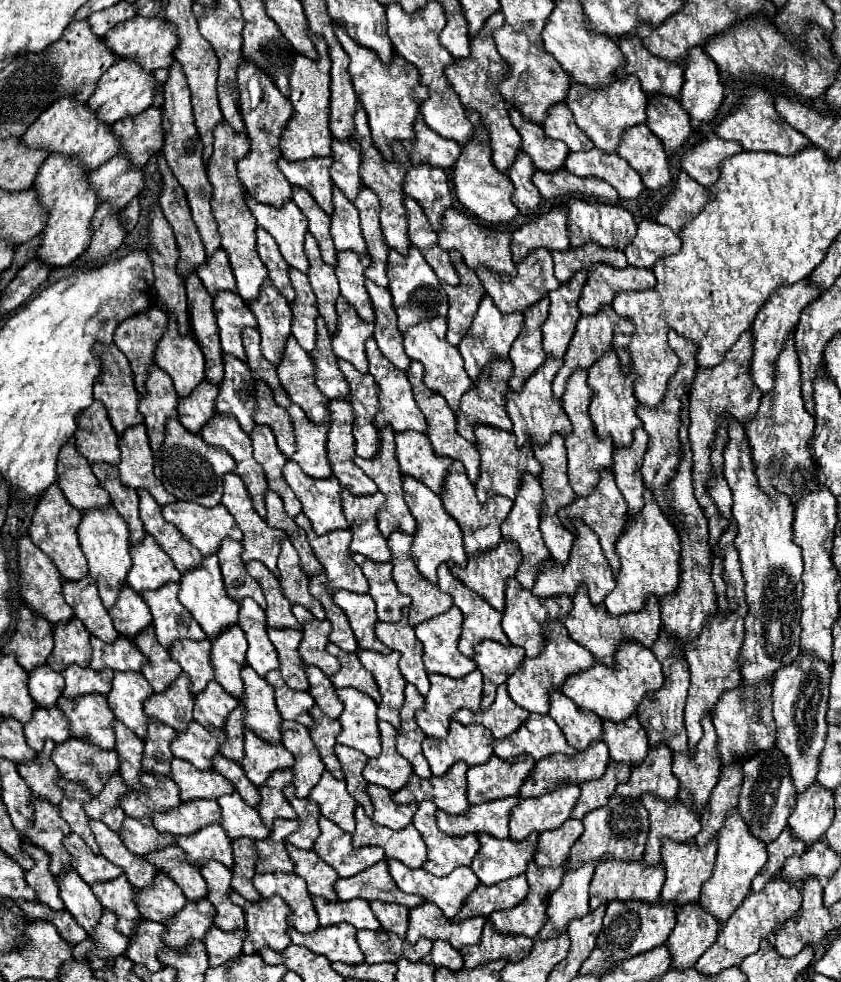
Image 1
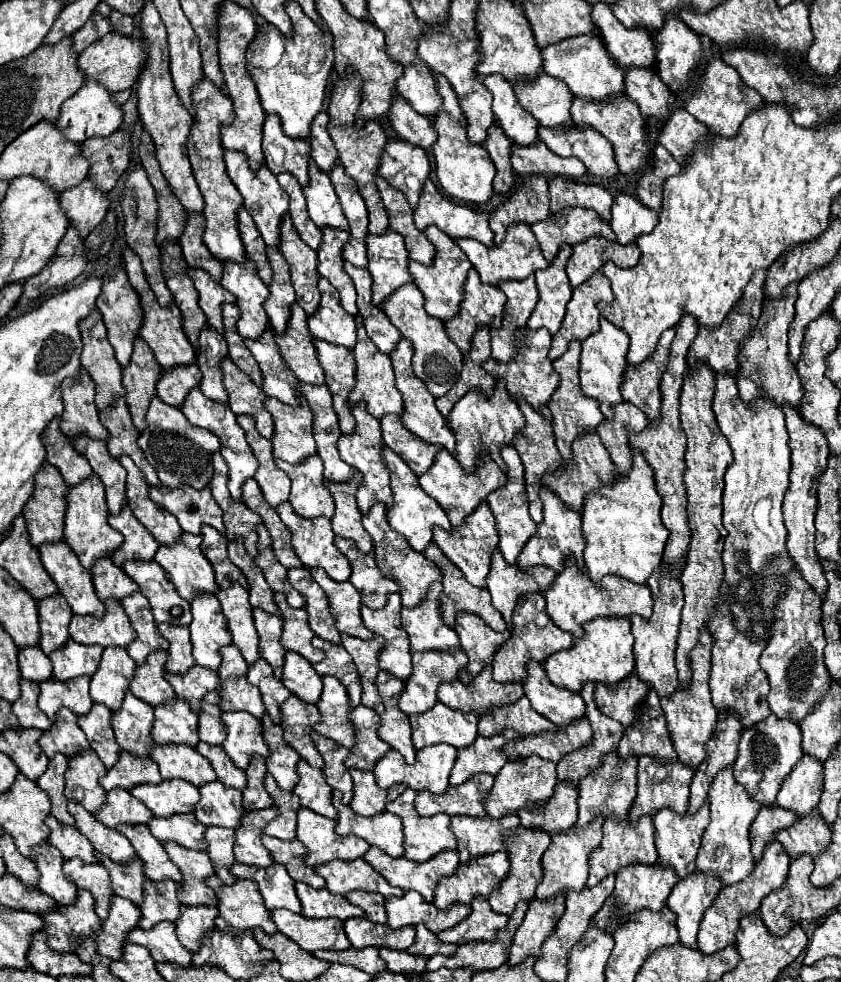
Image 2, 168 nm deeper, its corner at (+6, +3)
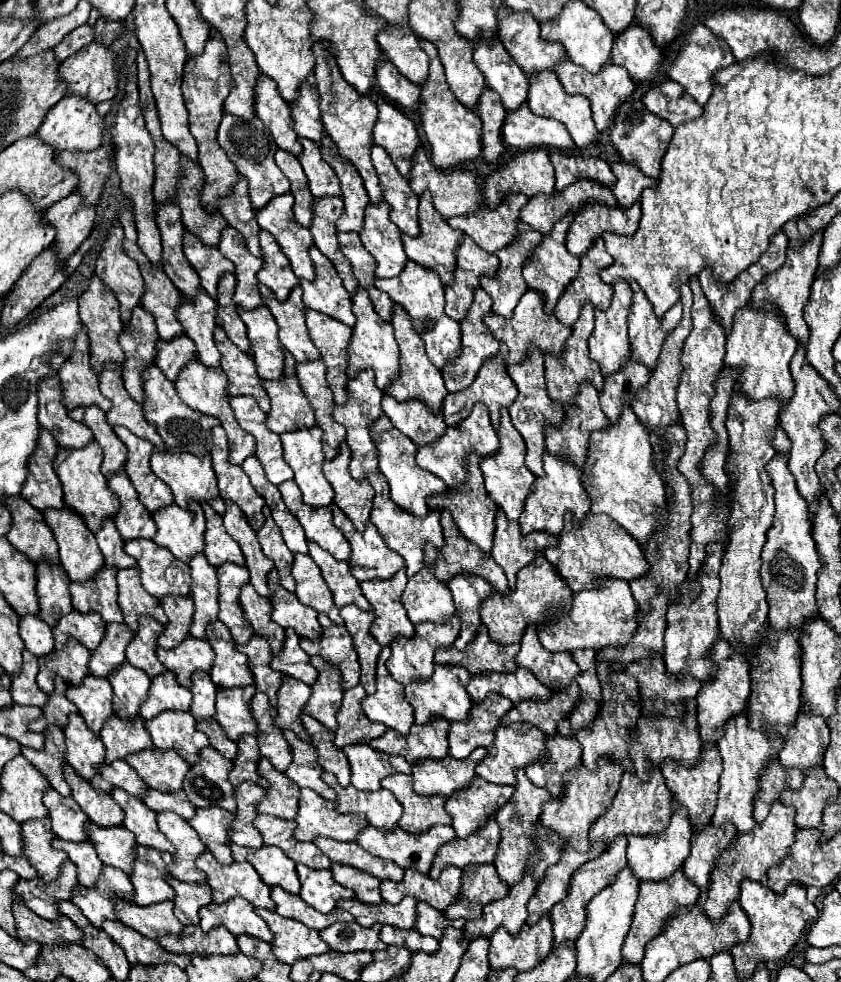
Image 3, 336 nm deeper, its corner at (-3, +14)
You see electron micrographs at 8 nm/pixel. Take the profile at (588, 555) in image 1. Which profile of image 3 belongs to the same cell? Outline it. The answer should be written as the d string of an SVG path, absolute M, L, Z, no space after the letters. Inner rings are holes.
M546 450L544 454L544 476L536 478L532 492L528 494L524 502L524 512L520 514L520 526L524 534L536 532L536 530L546 530L554 536L560 534L564 526L564 514L570 510L574 512L576 520L582 520L584 514L590 510L590 502L586 496L586 490L582 488L582 470L574 466L572 462L564 462L562 458L556 458Z

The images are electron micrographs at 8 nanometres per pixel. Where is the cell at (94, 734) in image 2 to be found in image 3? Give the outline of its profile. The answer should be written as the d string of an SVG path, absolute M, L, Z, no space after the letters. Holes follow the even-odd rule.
M84 676L78 686L68 686L66 696L70 702L76 704L80 716L88 724L88 728L100 734L100 726L108 716L114 714L112 710L112 686L108 678L98 676Z

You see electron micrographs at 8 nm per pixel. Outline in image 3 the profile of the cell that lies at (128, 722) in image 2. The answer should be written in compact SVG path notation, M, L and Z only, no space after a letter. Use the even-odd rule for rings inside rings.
M124 662L114 672L110 672L108 680L114 688L114 712L124 720L134 718L140 710L140 702L144 702L148 694L150 676L144 670L134 668L130 662Z

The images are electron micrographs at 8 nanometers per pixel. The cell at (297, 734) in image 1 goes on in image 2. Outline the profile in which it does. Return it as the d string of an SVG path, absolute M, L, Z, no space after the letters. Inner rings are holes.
M263 715L261 725L267 737L267 743L271 745L271 757L267 759L267 771L275 777L277 785L283 791L293 791L299 781L299 775L297 775L297 763L301 761L299 753L291 749L291 745L285 743L281 725L275 725L269 715Z

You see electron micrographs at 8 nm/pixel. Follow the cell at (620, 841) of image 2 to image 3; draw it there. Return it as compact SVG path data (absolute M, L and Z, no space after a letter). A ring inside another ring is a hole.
M652 768L646 782L642 782L634 772L624 772L612 804L590 826L590 840L610 844L618 834L660 834L660 830L668 826L668 818L672 814L670 800L672 792L668 790L660 768Z

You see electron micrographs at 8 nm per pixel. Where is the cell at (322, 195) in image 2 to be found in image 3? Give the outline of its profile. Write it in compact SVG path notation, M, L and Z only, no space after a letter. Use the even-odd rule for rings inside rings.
M300 138L300 144L304 146L304 150L300 152L298 160L300 160L300 164L308 176L312 196L318 198L320 194L340 194L338 178L336 178L334 170L320 156L318 144L310 142L306 138Z

